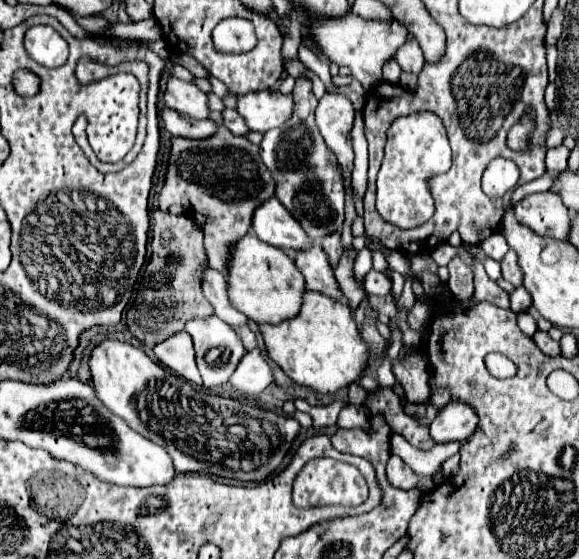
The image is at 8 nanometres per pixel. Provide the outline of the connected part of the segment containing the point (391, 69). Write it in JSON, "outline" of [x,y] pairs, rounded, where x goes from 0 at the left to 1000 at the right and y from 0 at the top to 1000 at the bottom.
{"outline":[[[682,104],[674,106],[667,116],[661,120],[661,143],[675,148],[675,150],[689,150],[691,147],[691,132],[694,125]]]}

